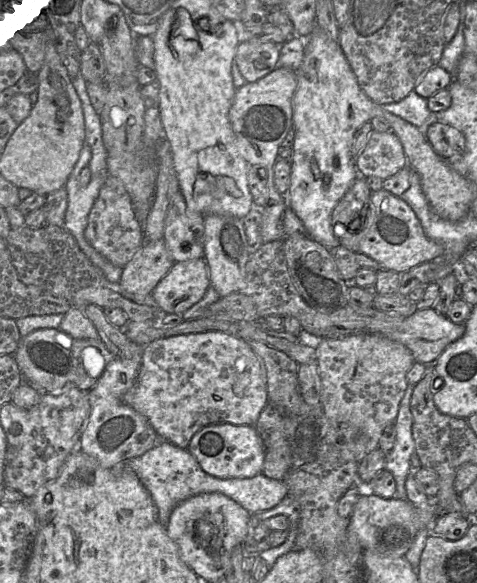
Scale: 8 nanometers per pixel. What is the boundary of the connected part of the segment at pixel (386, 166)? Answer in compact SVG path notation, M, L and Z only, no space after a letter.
M372 130L368 141L355 158L355 166L360 176L376 176L385 180L408 166L401 141L392 131Z

